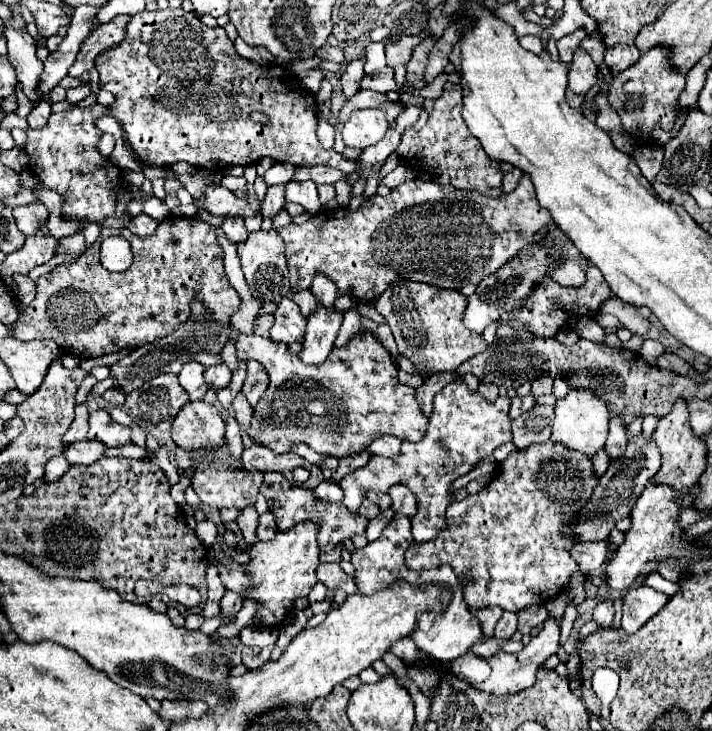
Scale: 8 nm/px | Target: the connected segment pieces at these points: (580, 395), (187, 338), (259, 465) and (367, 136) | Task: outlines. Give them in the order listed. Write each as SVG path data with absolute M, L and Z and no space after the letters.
M569 388L569 394L561 400L557 400L555 420L551 426L551 440L555 444L561 444L569 450L581 452L591 458L605 446L607 422L609 422L609 410L595 392L581 390L581 388Z
M195 300L193 302L193 316L189 322L181 324L169 338L163 338L163 340L155 340L151 344L145 344L145 346L139 346L137 350L133 350L127 358L119 360L115 366L111 366L111 376L115 380L115 390L123 392L123 394L129 394L137 388L141 388L141 384L145 384L147 380L151 380L153 376L159 376L159 374L167 374L167 372L173 372L173 374L179 374L181 366L185 362L191 360L189 352L191 350L205 350L205 352L221 352L221 348L225 346L227 342L227 330L229 330L229 324L205 324L201 322L201 314L205 314L205 306Z
M249 446L243 450L243 468L249 472L281 472L285 478L293 478L293 474L287 474L287 464L293 464L295 458L295 466L303 466L303 460L297 454L283 454L277 456L275 452L271 452L265 446Z
M381 108L353 110L343 124L345 146L365 150L369 144L377 144L389 128L385 112Z

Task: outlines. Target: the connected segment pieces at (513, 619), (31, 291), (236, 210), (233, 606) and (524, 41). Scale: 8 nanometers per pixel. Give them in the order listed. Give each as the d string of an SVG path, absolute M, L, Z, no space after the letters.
M505 612L495 626L495 638L509 640L517 630L517 616L513 612Z
M17 274L13 278L15 278L17 286L19 286L19 304L21 306L29 304L33 300L33 296L35 296L35 282L29 276L21 276L21 274Z
M205 188L203 192L203 200L193 198L193 204L197 206L197 210L205 210L211 216L225 216L225 214L233 214L233 216L255 216L257 212L261 212L261 204L253 202L247 204L243 198L237 198L233 192L229 192L227 188Z
M225 592L225 596L221 598L221 612L219 616L221 618L235 618L235 614L241 610L241 594L233 594L233 592Z
M523 36L521 40L521 46L529 52L535 52L535 54L543 54L543 44L541 44L541 38L539 36Z

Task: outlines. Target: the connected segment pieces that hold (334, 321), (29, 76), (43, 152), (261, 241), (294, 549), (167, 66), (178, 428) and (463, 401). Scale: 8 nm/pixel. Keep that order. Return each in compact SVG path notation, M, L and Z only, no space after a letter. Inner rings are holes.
M321 304L317 306L317 312L309 316L303 348L297 354L303 364L321 364L329 356L341 322L341 312L335 312L333 308L327 310Z
M11 10L11 18L5 24L5 38L7 38L7 58L15 66L17 80L23 84L23 92L31 102L41 98L37 90L39 76L43 72L43 62L35 54L35 40L27 34L25 20L19 10Z
M101 104L91 108L73 106L61 114L51 114L43 128L27 130L25 152L29 156L29 168L45 188L61 194L61 218L81 222L77 232L83 232L83 226L89 222L97 222L103 228L125 228L131 218L127 212L127 204L131 202L127 180L121 178L121 170L95 148L103 132L93 120L101 114L107 114L107 108Z
M259 230L255 234L249 234L247 242L237 244L237 256L241 260L241 268L245 274L245 280L253 292L253 296L261 302L275 302L279 304L279 300L291 292L289 286L289 272L287 272L287 262L285 262L285 248L283 248L283 240L279 238L279 234L275 230Z
M301 522L289 532L279 532L273 540L259 540L249 548L249 564L245 572L251 576L253 590L247 590L243 598L259 604L253 617L256 626L273 628L281 626L287 614L293 610L295 600L303 598L317 584L315 570L319 566L319 546L317 546L317 524Z
M173 10L169 16L159 16L157 20L157 12L143 12L143 14L135 14L129 18L129 24L127 24L127 32L125 32L125 38L121 44L117 44L115 48L109 48L105 52L101 52L97 58L95 58L95 68L99 72L99 88L101 90L109 90L113 92L115 96L115 102L111 104L109 108L109 116L117 118L123 132L125 132L125 138L127 138L127 144L129 148L137 154L137 160L141 164L155 164L155 166L171 166L179 160L185 160L193 166L199 166L199 168L207 168L211 172L225 172L229 166L249 166L261 158L271 158L275 162L291 162L295 166L331 166L331 168L339 168L341 172L349 174L353 172L353 168L357 168L357 162L351 162L347 160L343 154L337 154L335 150L325 150L319 146L317 142L317 102L315 98L311 98L311 94L307 90L301 92L301 86L297 82L297 78L289 72L285 72L283 68L277 68L277 66L263 66L263 64L257 64L253 60L245 60L241 58L235 48L233 48L233 42L227 38L225 30L223 28L209 28L205 26L193 12L185 12L185 10ZM255 110L261 110L265 112L269 118L271 118L271 126L263 126L263 124L257 124L251 120L251 112Z
M189 402L173 420L171 438L183 450L217 450L225 444L225 420L207 402Z
M455 378L435 396L429 428L419 442L403 442L401 452L395 458L373 456L367 466L347 474L339 482L341 490L345 492L345 506L351 512L357 512L359 504L363 502L363 492L387 492L393 484L403 484L413 490L419 500L419 510L411 518L413 540L433 540L445 528L445 510L451 502L449 486L453 484L453 480L465 476L477 462L491 456L493 450L501 444L511 442L509 404L511 400L507 396L499 396L491 404L481 398L479 392L469 392L463 378Z

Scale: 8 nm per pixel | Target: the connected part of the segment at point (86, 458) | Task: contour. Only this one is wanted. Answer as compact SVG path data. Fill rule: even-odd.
M83 440L83 442L75 442L71 446L67 446L65 456L69 460L69 464L93 464L97 462L103 452L105 452L105 444L97 442L97 440Z

